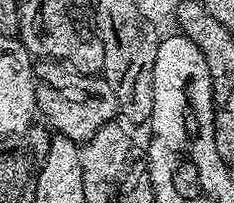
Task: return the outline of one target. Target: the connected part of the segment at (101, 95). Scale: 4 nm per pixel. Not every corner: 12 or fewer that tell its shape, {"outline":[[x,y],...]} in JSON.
{"outline":[[51,65],[37,113],[51,131],[84,143],[119,117],[105,77]]}

